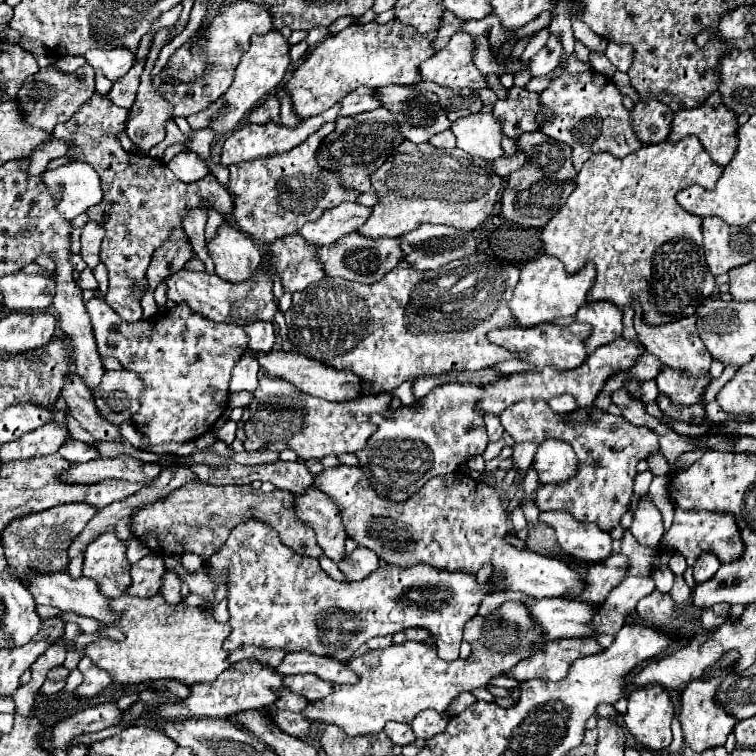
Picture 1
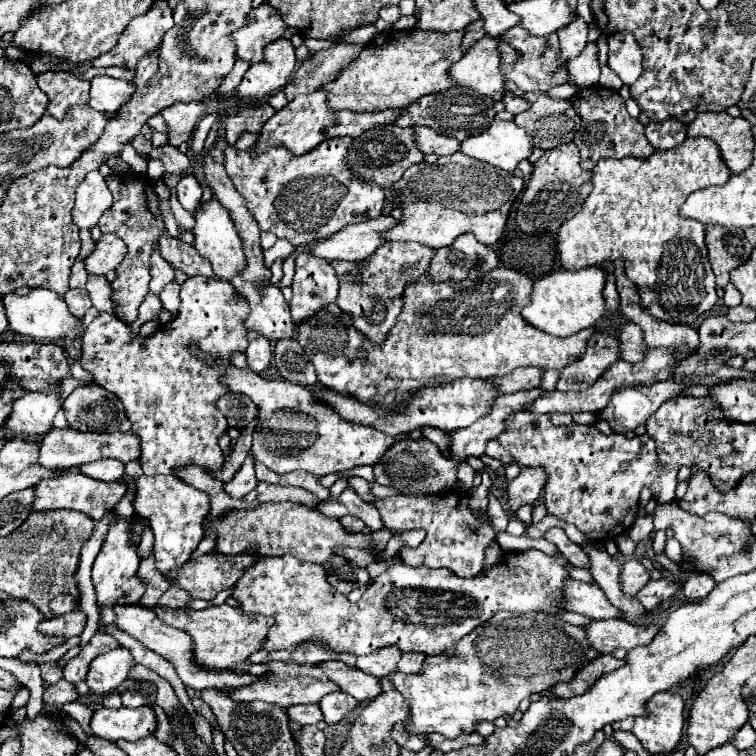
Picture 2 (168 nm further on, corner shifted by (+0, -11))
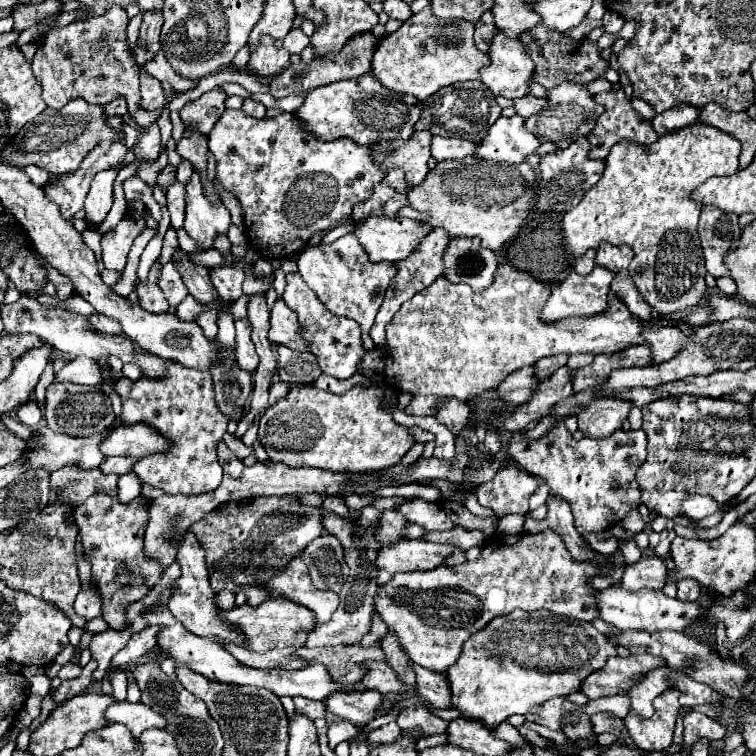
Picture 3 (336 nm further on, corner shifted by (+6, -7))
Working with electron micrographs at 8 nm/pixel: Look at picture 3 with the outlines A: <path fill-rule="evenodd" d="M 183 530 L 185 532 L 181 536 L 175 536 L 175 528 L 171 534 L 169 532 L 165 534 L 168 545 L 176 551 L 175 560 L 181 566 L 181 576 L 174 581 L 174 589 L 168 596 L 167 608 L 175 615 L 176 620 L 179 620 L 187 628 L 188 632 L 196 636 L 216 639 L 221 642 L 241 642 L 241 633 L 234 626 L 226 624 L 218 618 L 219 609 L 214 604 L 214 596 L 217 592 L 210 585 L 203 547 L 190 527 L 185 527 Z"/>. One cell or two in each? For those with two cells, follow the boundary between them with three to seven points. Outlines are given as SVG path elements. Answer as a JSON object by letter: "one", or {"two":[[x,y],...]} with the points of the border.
{"A":"one"}

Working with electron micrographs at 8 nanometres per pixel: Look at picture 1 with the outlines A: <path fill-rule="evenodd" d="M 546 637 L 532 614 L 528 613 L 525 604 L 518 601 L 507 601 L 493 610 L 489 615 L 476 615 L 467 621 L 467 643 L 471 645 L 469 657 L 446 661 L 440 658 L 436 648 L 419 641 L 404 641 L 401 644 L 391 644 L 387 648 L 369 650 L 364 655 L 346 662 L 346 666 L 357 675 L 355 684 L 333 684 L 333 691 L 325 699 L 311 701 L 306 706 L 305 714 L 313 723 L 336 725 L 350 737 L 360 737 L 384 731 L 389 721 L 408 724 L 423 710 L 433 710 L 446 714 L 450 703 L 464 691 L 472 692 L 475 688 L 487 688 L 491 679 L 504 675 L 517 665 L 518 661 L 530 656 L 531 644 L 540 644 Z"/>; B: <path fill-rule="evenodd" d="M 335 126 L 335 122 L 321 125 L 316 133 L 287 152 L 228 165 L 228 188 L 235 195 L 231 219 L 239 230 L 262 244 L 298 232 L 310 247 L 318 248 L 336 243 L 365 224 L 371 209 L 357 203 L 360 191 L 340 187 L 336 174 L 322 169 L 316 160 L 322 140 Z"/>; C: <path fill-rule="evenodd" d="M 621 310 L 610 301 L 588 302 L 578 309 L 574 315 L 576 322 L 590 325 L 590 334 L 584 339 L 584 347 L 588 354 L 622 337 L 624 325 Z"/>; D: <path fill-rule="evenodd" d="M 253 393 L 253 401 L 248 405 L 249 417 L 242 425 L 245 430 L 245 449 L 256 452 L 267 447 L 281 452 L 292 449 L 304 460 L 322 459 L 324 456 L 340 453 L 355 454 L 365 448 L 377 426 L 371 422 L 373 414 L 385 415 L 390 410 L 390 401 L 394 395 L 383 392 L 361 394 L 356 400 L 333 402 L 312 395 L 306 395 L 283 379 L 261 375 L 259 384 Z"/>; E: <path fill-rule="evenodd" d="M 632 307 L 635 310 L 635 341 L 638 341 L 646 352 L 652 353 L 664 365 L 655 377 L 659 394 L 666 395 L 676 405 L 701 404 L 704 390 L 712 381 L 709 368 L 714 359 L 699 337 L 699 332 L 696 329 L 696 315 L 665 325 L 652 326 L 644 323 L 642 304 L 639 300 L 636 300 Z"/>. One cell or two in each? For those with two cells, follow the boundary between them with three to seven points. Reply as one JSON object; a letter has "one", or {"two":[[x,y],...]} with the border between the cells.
{"A":"one","B":{"two":[[356,202],[344,201],[331,208],[327,208],[315,220],[308,221],[298,232]]},"C":"one","D":"one","E":{"two":[[664,366],[680,369],[692,377],[698,377],[704,373],[708,374]]}}

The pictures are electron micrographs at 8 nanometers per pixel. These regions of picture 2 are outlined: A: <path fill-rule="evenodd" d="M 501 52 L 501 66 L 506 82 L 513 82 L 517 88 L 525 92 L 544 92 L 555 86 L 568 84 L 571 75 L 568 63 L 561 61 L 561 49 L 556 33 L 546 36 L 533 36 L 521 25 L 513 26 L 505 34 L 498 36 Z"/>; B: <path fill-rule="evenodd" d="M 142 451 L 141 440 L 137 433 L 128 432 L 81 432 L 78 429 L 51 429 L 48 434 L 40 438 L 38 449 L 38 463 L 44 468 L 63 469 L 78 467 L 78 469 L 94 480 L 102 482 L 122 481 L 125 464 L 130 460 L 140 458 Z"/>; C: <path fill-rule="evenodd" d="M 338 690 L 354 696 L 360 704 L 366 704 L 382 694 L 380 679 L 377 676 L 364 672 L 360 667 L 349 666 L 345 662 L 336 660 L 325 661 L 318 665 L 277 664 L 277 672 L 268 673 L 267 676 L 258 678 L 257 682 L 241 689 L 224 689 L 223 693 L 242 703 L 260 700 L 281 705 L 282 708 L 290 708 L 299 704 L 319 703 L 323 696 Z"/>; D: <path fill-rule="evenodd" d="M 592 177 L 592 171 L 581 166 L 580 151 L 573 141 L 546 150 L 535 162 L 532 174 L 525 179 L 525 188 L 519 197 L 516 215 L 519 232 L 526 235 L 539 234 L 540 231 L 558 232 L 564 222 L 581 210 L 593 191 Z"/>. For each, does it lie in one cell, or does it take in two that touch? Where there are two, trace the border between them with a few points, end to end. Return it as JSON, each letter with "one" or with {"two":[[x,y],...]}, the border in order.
{"A":"one","B":{"two":[[125,463],[119,459],[109,457],[77,466]]},"C":{"two":[[318,665],[327,678],[339,689]]},"D":"one"}

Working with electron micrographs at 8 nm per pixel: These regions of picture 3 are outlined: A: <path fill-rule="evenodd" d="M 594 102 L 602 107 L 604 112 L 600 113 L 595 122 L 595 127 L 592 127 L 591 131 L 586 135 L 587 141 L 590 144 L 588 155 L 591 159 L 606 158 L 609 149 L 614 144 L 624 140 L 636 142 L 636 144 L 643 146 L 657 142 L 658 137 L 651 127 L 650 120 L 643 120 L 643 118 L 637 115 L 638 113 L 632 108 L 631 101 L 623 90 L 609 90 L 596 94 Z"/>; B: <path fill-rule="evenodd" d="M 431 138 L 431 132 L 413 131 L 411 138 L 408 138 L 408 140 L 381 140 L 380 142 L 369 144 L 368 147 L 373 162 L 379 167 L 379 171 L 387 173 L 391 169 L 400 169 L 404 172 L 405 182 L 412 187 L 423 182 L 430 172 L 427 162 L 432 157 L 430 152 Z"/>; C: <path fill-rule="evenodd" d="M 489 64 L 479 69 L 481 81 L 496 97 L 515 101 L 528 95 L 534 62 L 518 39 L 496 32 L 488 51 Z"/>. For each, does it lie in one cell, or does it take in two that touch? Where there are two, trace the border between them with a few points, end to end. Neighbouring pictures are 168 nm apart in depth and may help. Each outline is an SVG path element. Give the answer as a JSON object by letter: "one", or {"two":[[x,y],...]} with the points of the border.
{"A":"one","B":"one","C":"one"}

